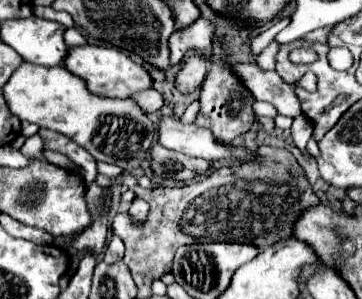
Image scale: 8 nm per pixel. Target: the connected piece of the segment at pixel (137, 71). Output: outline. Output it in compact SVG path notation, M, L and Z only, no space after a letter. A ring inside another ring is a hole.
M92 44L72 46L68 48L68 54L62 64L66 66L68 72L82 78L86 82L86 88L92 94L102 98L128 98L134 92L150 88L150 82L152 82L152 78L142 66L132 62L122 50L112 46L92 46Z

